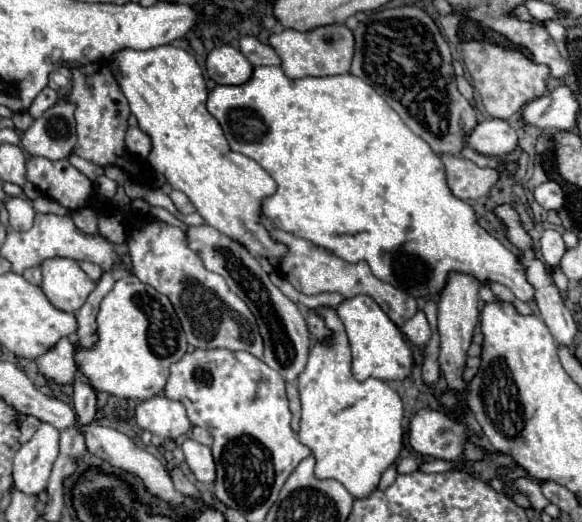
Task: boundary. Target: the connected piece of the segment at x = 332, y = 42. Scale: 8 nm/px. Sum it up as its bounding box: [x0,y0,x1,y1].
[268,24,354,78]

